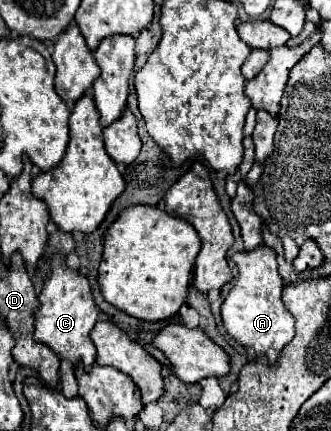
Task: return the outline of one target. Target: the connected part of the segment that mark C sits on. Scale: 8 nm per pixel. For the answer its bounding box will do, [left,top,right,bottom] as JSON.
[35,254,99,370]

